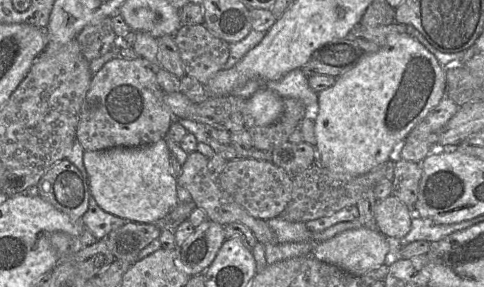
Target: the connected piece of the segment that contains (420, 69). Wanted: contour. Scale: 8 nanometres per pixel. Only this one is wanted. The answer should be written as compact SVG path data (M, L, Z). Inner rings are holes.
M407 34L390 37L385 47L375 53L365 53L361 60L351 70L338 77L333 86L318 93L318 112L315 119L316 163L332 173L358 176L369 172L389 160L394 146L405 140L411 130L421 122L426 115L446 97L446 68L421 43Z

